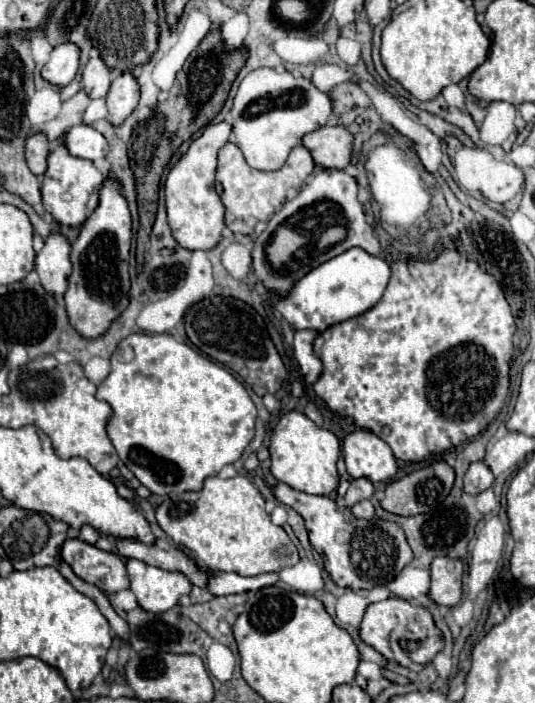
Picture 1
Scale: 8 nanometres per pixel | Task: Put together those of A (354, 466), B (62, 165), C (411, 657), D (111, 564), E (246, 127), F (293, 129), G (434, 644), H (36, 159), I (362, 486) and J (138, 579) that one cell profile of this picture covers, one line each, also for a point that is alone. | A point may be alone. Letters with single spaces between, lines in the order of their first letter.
A
B
C G
D
E F
H
I
J

